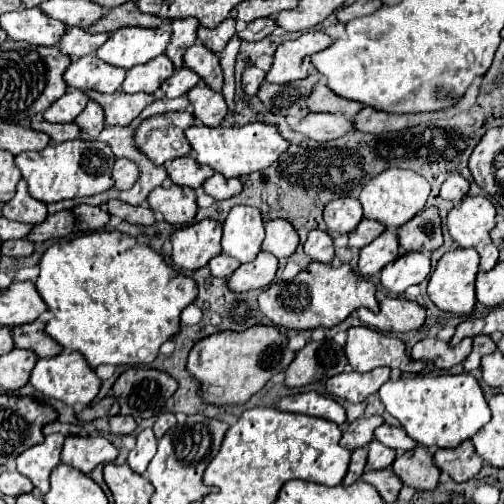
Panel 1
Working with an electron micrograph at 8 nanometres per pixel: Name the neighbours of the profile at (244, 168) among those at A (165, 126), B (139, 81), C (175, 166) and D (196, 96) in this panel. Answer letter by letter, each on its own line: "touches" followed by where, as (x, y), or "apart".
A: touches (187, 137)
B: apart
C: touches (202, 163)
D: touches (209, 126)

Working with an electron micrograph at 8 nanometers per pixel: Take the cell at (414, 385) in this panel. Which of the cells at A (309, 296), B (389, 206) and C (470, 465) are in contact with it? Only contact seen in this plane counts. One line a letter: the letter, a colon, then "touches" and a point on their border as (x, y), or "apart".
A: apart
B: apart
C: touches (452, 447)

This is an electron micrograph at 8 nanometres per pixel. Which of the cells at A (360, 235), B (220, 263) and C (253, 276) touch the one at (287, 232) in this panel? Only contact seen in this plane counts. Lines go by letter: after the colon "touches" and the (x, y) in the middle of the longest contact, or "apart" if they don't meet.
A: apart
B: apart
C: touches (271, 253)

